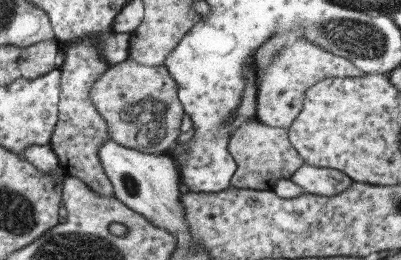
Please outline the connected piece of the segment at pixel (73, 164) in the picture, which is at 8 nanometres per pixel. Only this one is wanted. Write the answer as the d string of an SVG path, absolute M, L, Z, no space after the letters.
M94 39L61 45L64 60L60 71L57 121L51 132L49 145L58 159L58 168L65 176L76 176L98 196L113 196L113 186L104 174L99 156L99 146L109 140L109 128L89 99L89 90L98 77L109 67L99 53Z

